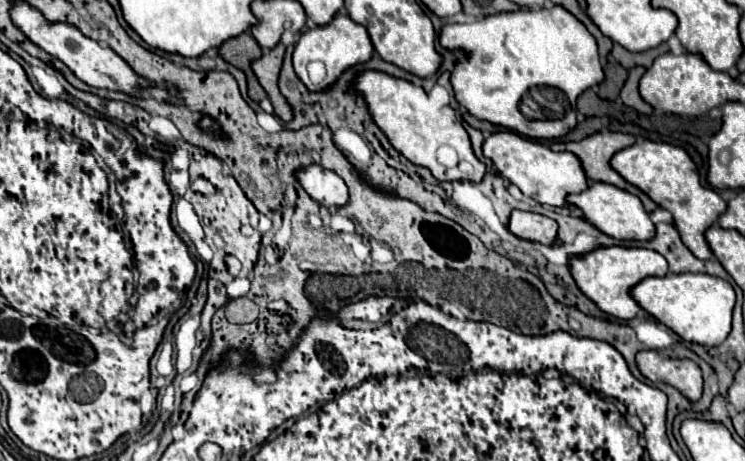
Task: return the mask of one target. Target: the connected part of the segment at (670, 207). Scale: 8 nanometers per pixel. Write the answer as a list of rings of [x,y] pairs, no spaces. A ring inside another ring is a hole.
[[[637,136],[633,145],[615,153],[615,157],[611,159],[611,165],[623,179],[627,179],[635,187],[639,187],[657,205],[661,205],[663,209],[673,213],[675,227],[679,229],[683,243],[697,259],[713,257],[713,253],[705,241],[705,231],[727,209],[727,203],[721,199],[721,195],[717,191],[701,185],[697,165],[693,163],[693,159],[689,157],[689,153],[685,149]]]

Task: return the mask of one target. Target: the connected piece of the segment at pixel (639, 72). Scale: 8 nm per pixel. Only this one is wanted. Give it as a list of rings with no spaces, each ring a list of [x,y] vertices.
[[[633,67],[629,71],[629,77],[625,81],[625,87],[621,89],[621,99],[625,105],[637,109],[639,113],[645,113],[645,115],[651,115],[653,113],[653,107],[649,103],[645,103],[639,95],[639,79],[643,77],[645,73],[645,67]]]

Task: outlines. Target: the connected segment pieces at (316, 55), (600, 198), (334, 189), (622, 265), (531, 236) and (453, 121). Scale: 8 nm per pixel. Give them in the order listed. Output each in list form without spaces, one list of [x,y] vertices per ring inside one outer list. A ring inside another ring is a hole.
[[[335,15],[335,19],[329,25],[323,27],[315,27],[315,29],[307,29],[305,33],[301,33],[297,45],[295,45],[295,53],[293,53],[293,65],[295,65],[295,73],[299,75],[299,79],[311,89],[311,91],[325,91],[329,89],[349,67],[359,65],[359,63],[367,63],[373,57],[373,43],[371,37],[367,33],[367,29],[359,23],[355,23],[353,19],[345,17],[345,15]],[[311,61],[323,61],[327,67],[327,79],[321,87],[315,87],[309,81],[307,75],[307,63]]]
[[[593,183],[589,189],[567,197],[567,201],[573,203],[589,223],[593,223],[599,231],[603,231],[609,237],[635,239],[635,241],[649,241],[655,237],[655,225],[653,225],[649,213],[643,209],[641,199],[615,185]]]
[[[313,163],[309,167],[303,167],[301,171],[295,171],[295,177],[317,203],[327,205],[329,209],[341,207],[349,199],[345,181],[337,173],[323,169],[321,165]]]
[[[599,247],[581,257],[571,257],[569,267],[579,289],[603,313],[623,321],[637,317],[637,313],[641,311],[637,301],[631,297],[631,289],[645,277],[665,277],[669,273],[669,267],[663,255],[651,249],[637,249],[637,247]]]
[[[513,211],[511,221],[509,221],[509,231],[521,239],[537,241],[543,245],[553,245],[555,243],[555,221],[537,213],[527,213],[527,211]]]
[[[379,71],[361,73],[355,79],[355,89],[365,97],[373,121],[389,137],[391,145],[411,163],[427,167],[439,181],[479,183],[485,177],[487,167],[475,157],[469,135],[449,105],[435,109],[419,85]]]

